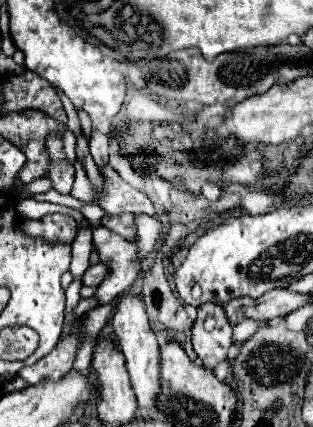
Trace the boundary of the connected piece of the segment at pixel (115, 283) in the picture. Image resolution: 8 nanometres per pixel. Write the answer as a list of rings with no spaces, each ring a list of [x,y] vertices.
[[[97,203],[81,205],[81,213],[87,217],[87,221],[89,221],[91,227],[93,227],[93,245],[95,245],[95,249],[99,251],[101,261],[103,261],[103,263],[109,263],[109,267],[111,267],[111,271],[109,271],[111,275],[105,277],[105,281],[97,287],[97,291],[95,291],[95,295],[93,295],[93,297],[99,301],[99,305],[105,305],[105,303],[113,301],[115,297],[119,297],[119,293],[125,293],[125,291],[135,283],[135,279],[137,279],[137,275],[139,275],[139,263],[141,263],[141,259],[139,259],[139,255],[137,255],[137,245],[135,245],[135,243],[125,241],[123,237],[119,237],[117,233],[113,233],[113,231],[109,231],[107,227],[101,225],[101,219],[103,219],[105,211],[103,211]]]

